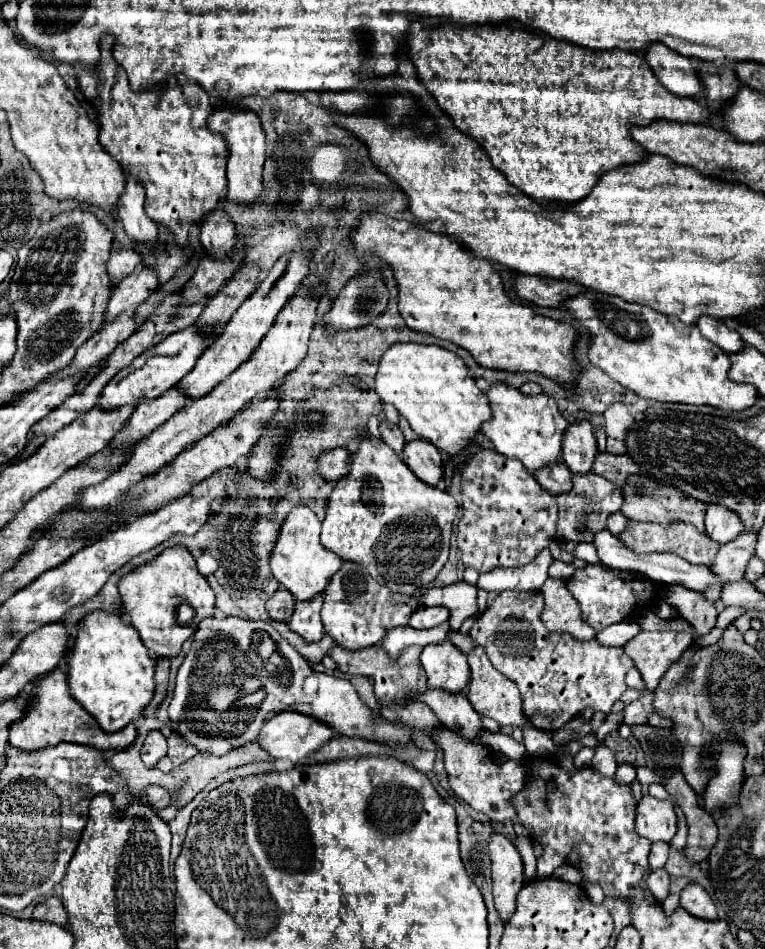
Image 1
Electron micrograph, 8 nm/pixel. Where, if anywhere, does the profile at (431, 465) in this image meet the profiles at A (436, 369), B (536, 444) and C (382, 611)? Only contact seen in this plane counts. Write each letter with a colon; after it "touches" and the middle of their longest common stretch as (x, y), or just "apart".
A: touches (433, 445)
B: apart
C: apart

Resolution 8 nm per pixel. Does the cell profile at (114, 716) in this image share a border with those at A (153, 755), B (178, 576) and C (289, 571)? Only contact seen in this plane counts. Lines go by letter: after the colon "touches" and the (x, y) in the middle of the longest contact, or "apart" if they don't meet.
A: apart
B: touches (139, 637)
C: apart

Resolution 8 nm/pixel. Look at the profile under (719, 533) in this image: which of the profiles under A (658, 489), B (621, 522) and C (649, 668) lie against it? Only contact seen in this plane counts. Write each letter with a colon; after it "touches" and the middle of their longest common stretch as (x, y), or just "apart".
A: touches (703, 519)
B: apart
C: apart

